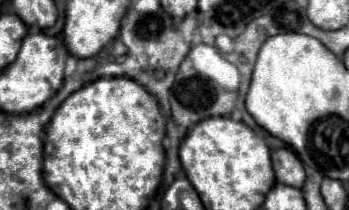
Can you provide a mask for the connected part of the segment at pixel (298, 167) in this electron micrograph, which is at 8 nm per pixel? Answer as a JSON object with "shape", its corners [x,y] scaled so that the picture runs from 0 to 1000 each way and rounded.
{"shape":[[[794,710],[782,719],[782,805],[794,871],[817,871],[834,890],[868,890],[874,862],[874,814],[862,767],[834,710]]]}

